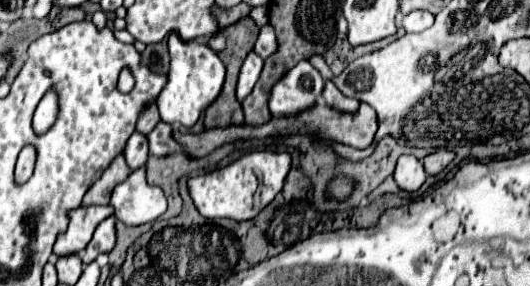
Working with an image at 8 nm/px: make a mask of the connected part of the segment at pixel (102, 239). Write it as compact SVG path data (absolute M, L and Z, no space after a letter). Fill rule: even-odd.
M115 217L103 219L99 227L95 229L95 235L91 237L91 243L81 253L83 263L91 263L99 253L109 253L115 247Z

